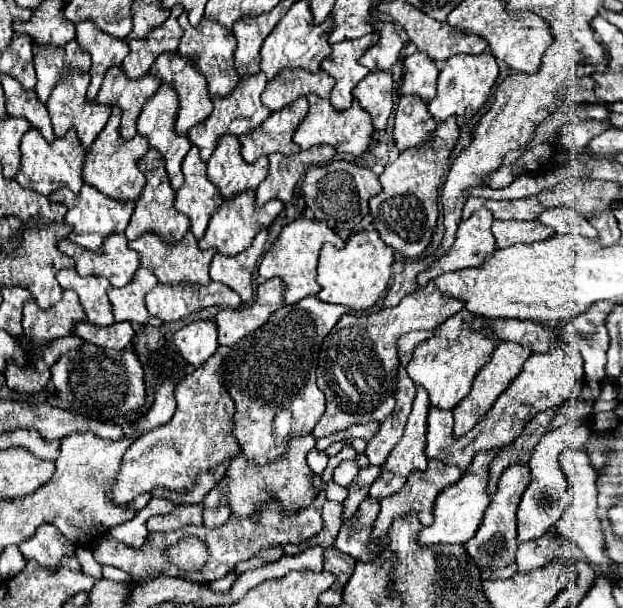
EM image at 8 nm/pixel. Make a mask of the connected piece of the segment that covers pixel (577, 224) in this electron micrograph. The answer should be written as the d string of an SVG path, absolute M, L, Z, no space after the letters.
M554 207L542 211L538 221L552 227L556 233L580 233L580 235L594 235L596 229L586 221L584 215L578 215L574 209L568 207Z

